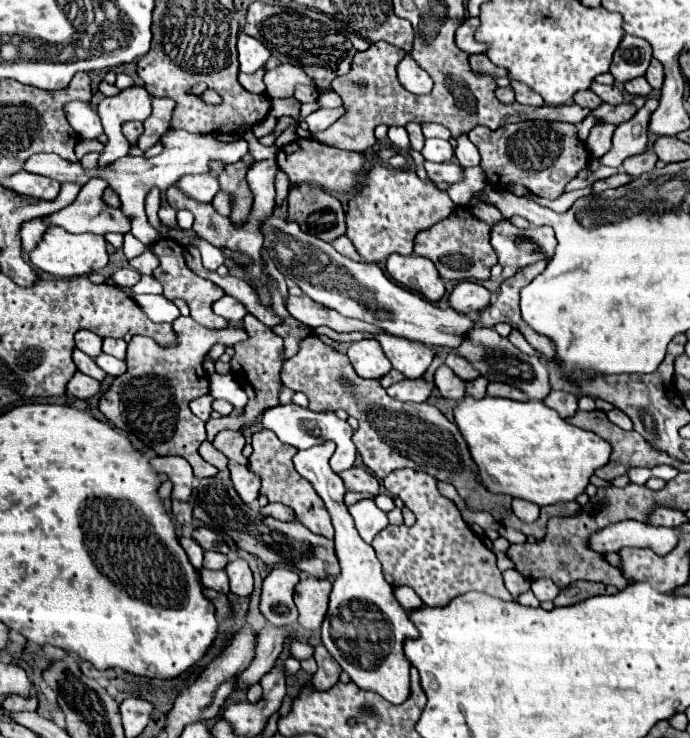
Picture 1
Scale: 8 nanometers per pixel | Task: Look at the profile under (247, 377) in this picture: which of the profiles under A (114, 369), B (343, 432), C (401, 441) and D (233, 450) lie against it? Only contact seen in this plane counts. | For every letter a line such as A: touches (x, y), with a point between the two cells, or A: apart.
A: apart
B: touches (269, 409)
C: touches (279, 373)
D: touches (225, 430)

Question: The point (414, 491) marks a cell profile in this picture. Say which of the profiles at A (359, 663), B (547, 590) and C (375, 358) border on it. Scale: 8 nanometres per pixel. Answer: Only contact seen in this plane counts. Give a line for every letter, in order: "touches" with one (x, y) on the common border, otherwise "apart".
A: touches (381, 566)
B: touches (534, 595)
C: apart

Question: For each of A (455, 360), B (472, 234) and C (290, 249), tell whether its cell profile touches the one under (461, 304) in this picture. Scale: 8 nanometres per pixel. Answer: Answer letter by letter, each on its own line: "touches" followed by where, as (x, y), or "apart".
A: apart
B: touches (467, 280)
C: touches (461, 313)

